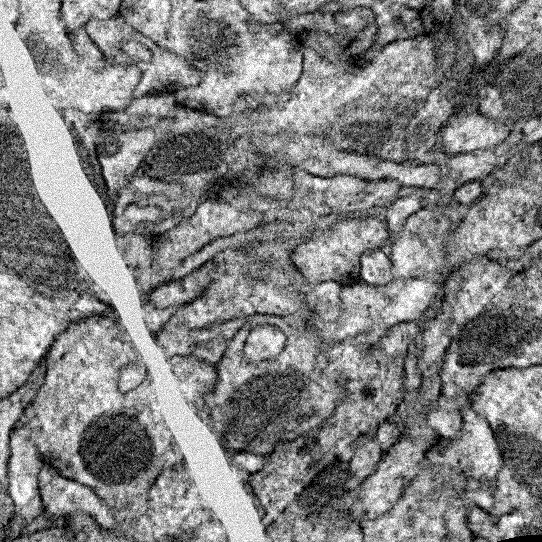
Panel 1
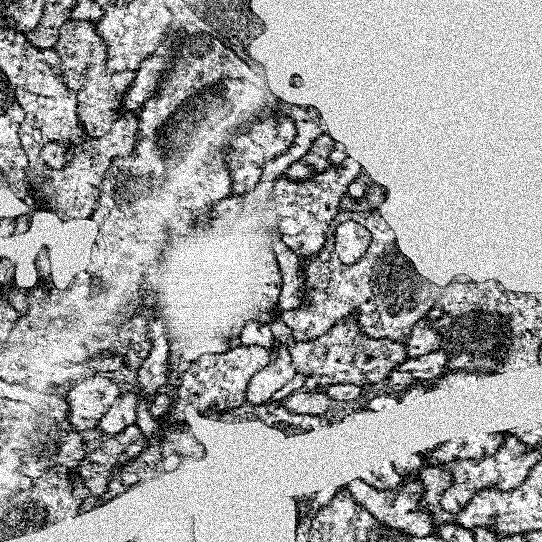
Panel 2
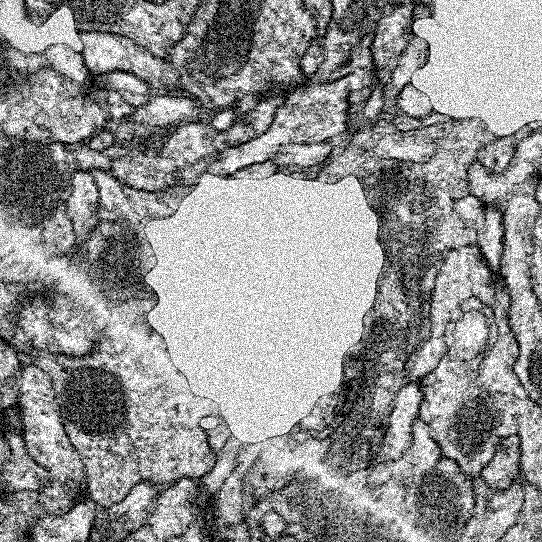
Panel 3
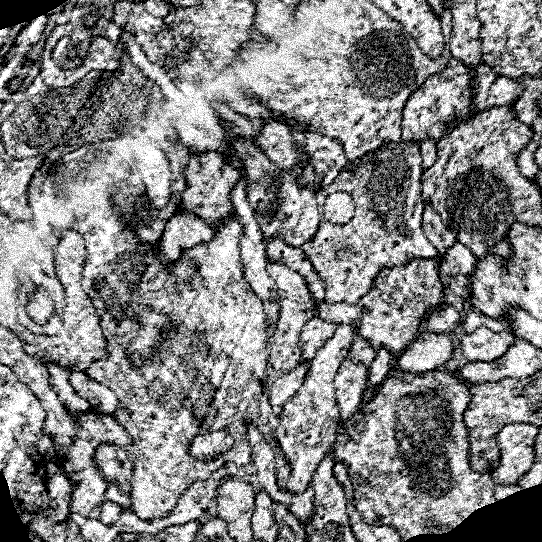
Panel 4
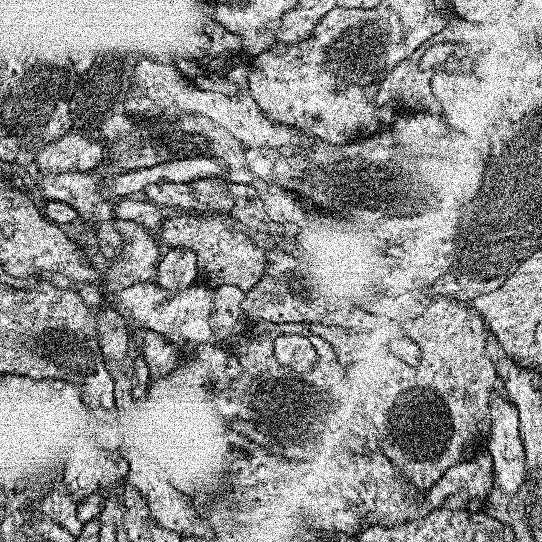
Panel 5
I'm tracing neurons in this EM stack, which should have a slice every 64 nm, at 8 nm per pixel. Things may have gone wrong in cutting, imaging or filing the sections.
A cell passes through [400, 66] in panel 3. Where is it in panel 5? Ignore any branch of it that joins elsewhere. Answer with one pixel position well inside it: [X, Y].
[83, 189]

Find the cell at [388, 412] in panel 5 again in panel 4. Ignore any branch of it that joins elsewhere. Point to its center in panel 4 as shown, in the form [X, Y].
[349, 72]

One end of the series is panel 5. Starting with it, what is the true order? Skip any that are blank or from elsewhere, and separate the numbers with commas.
5, 1, 2, 4, 3

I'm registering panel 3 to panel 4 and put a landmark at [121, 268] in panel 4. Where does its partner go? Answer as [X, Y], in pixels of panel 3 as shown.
[393, 327]

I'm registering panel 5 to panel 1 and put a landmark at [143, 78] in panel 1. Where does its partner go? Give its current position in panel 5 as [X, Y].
[429, 88]

